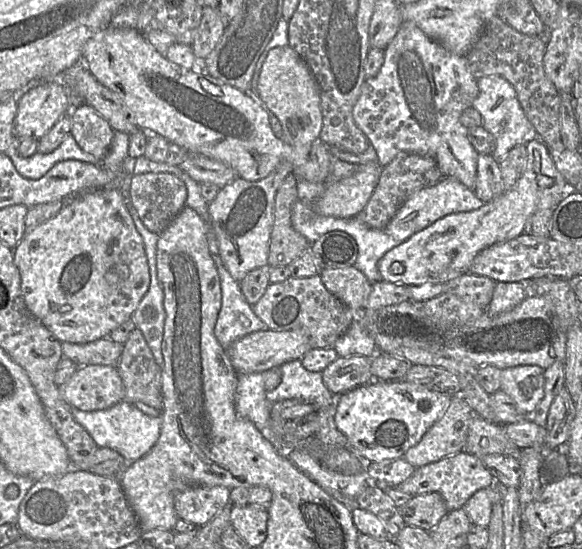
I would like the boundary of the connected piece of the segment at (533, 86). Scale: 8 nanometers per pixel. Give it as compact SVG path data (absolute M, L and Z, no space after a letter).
M495 16L486 23L478 40L464 57L476 79L490 75L506 79L514 87L519 103L539 138L549 149L564 150L560 129L560 93L547 77L543 64L545 38L523 34Z

